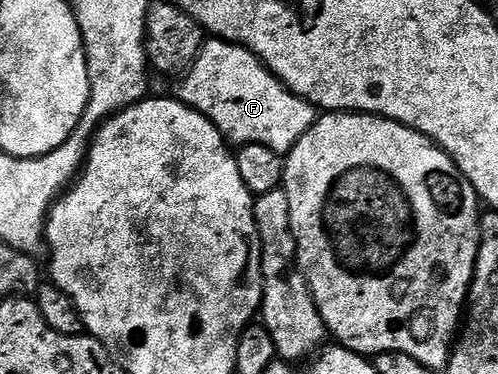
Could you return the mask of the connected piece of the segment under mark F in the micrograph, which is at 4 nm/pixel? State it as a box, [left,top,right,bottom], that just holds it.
[179,40,318,155]

